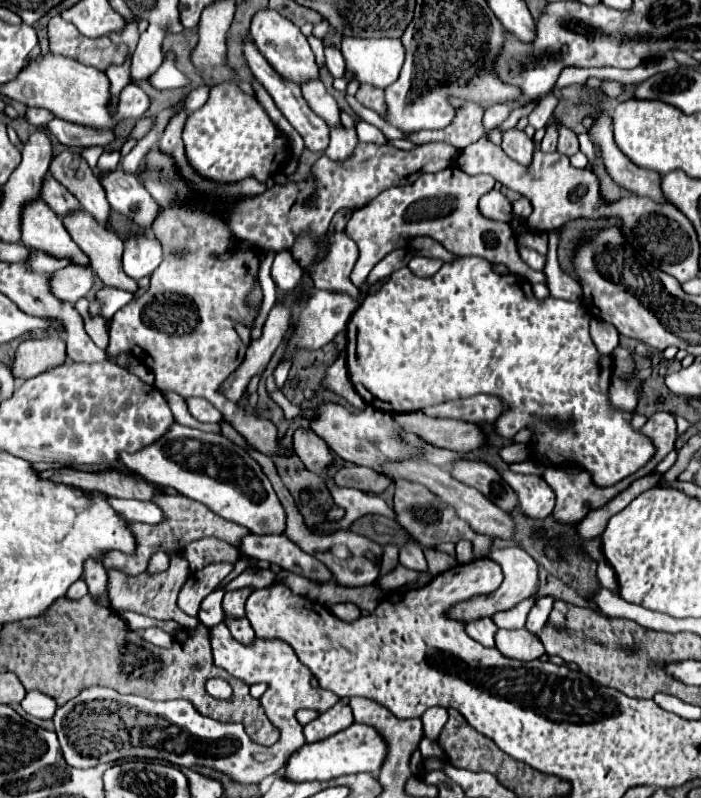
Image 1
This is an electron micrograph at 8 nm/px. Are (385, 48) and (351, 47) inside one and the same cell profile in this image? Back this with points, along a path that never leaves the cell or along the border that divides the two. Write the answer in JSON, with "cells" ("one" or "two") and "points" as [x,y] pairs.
{"cells":"one","points":[[371,51]]}

